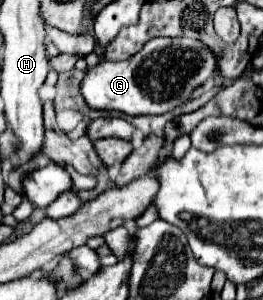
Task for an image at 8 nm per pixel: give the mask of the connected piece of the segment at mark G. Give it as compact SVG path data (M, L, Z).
M153 38L141 52L123 62L101 60L81 80L81 94L93 110L115 110L129 116L165 114L189 100L191 92L215 74L217 58L193 38Z

